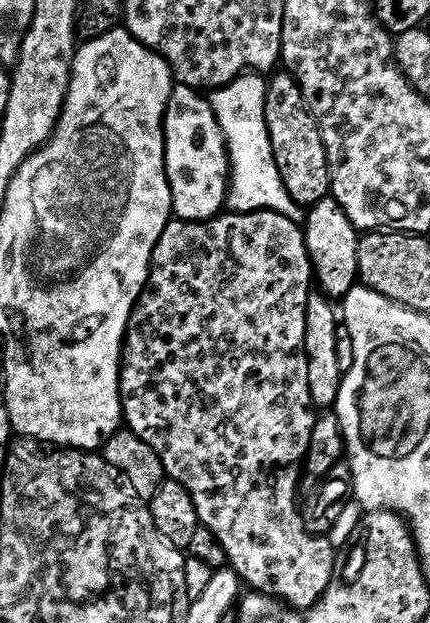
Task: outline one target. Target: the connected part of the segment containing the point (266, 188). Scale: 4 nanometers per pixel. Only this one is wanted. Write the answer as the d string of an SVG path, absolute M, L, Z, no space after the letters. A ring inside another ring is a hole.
M242 74L224 88L212 93L211 103L225 134L225 144L229 147L231 183L227 208L230 213L278 212L301 222L307 215L306 209L296 204L291 194L287 194L287 186L283 186L283 178L279 174L279 166L275 162L271 146L265 113L268 89L264 75Z

